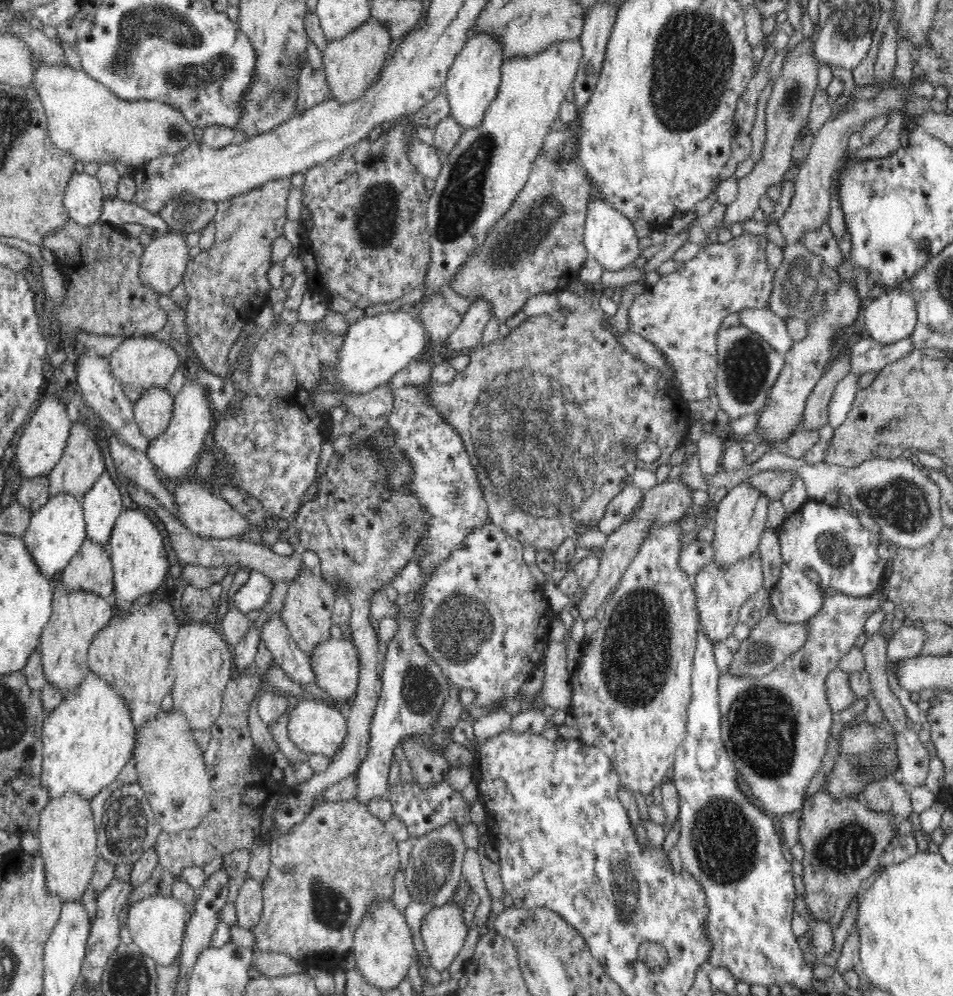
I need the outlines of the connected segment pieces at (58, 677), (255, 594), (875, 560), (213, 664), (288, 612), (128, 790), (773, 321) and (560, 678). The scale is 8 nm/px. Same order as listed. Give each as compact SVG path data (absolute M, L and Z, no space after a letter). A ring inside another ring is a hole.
M62 572L54 574L52 610L43 626L39 646L42 663L48 682L56 686L63 697L74 693L82 678L88 674L88 649L94 635L106 626L112 617L111 601L98 596L94 591L68 590L62 581Z
M253 570L250 572L248 580L233 594L234 609L242 614L247 614L250 610L260 610L269 600L274 580L265 574Z
M809 500L798 513L789 514L776 532L782 568L780 580L769 591L769 601L780 622L801 623L814 617L822 610L828 589L853 597L866 597L880 590L888 564L876 554L882 536L863 528L853 511ZM806 570L816 570L820 582L813 583L804 573Z
M196 622L180 624L178 627L170 658L174 677L171 696L173 705L186 714L194 730L210 728L221 711L223 690L230 680L234 662L226 644L221 628Z
M304 567L298 576L287 585L280 617L289 630L291 640L302 652L310 655L320 642L332 638L332 608L335 599L331 585L328 585L320 574L314 574L308 567Z
M139 782L120 786L107 798L103 808L103 818L97 830L97 850L99 856L115 868L120 863L134 863L140 853L156 843L161 826Z
M747 308L737 312L740 325L761 336L778 354L784 355L794 342L784 318L766 308Z
M564 637L560 641L549 641L544 652L546 675L542 689L538 693L538 700L542 701L543 706L569 711L572 687L570 686L571 676L567 670L566 654L568 652L564 645Z

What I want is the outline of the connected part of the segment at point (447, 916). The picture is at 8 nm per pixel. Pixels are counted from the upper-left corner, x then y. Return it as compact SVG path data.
M456 903L434 907L422 920L422 940L429 961L437 971L449 968L462 950L467 937L467 926Z

